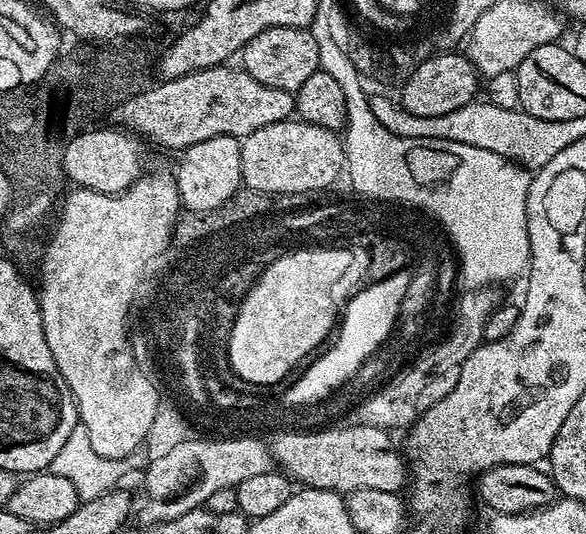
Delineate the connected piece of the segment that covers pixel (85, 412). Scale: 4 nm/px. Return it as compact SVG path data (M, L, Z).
M163 170L149 174L140 177L128 190L122 190L119 194L72 189L72 194L66 195L58 211L53 233L41 259L43 287L38 287L37 293L45 328L45 344L53 354L59 377L75 397L78 425L89 436L93 452L102 458L130 459L130 454L140 449L139 438L147 430L155 410L152 381L141 369L133 366L133 359L127 355L123 342L123 322L120 322L126 302L131 297L132 286L135 286L135 279L139 275L140 265L150 255L162 253L167 246L172 245L172 234L181 217L179 189L174 177Z

